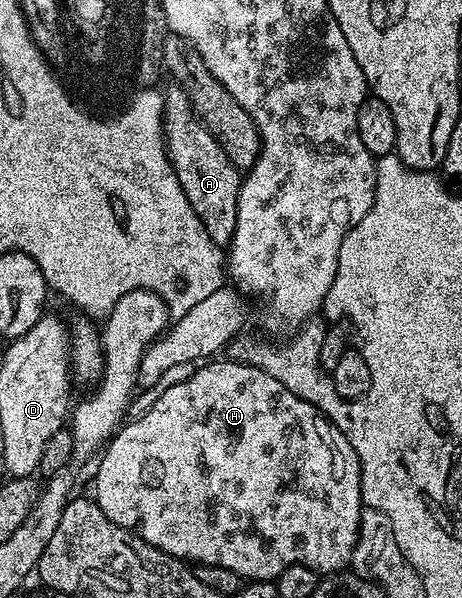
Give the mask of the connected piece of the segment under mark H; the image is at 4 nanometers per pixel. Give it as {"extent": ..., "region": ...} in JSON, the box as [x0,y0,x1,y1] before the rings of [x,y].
{"extent":[94,360,364,582],"region":[[[208,360],[197,365],[197,370],[185,382],[176,382],[173,386],[165,385],[145,414],[138,415],[133,422],[125,421],[112,435],[98,458],[100,467],[96,470],[94,500],[110,521],[131,530],[154,548],[188,564],[218,564],[218,568],[230,568],[230,572],[238,572],[242,580],[271,582],[294,564],[302,564],[324,576],[343,571],[352,560],[360,527],[360,511],[364,506],[358,452],[354,452],[346,436],[342,436],[340,429],[325,414],[314,408],[314,404],[294,396],[294,392],[290,392],[290,388],[286,388],[282,380],[274,380],[274,376],[270,376],[265,370],[259,370],[257,366],[248,365],[247,362],[216,361],[220,360]]]}

